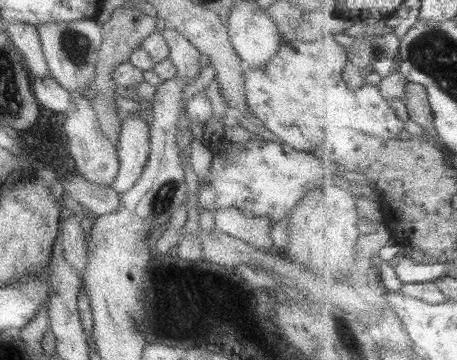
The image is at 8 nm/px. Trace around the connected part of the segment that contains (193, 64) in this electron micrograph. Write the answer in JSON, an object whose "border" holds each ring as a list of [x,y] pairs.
{"border":[[[170,25],[162,31],[170,47],[169,60],[177,67],[176,77],[181,77],[186,85],[201,73],[199,56],[196,47],[182,34]]]}

